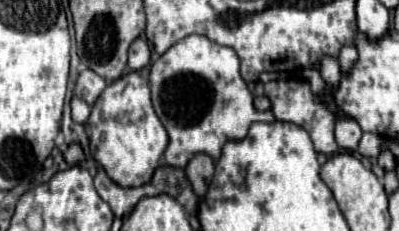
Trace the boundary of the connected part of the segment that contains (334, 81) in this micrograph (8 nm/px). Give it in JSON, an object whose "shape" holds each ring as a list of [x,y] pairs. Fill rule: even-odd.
{"shape":[[[323,58],[321,62],[321,76],[327,84],[331,84],[333,88],[339,88],[339,80],[341,80],[341,70],[339,70],[339,62],[335,58]]]}

